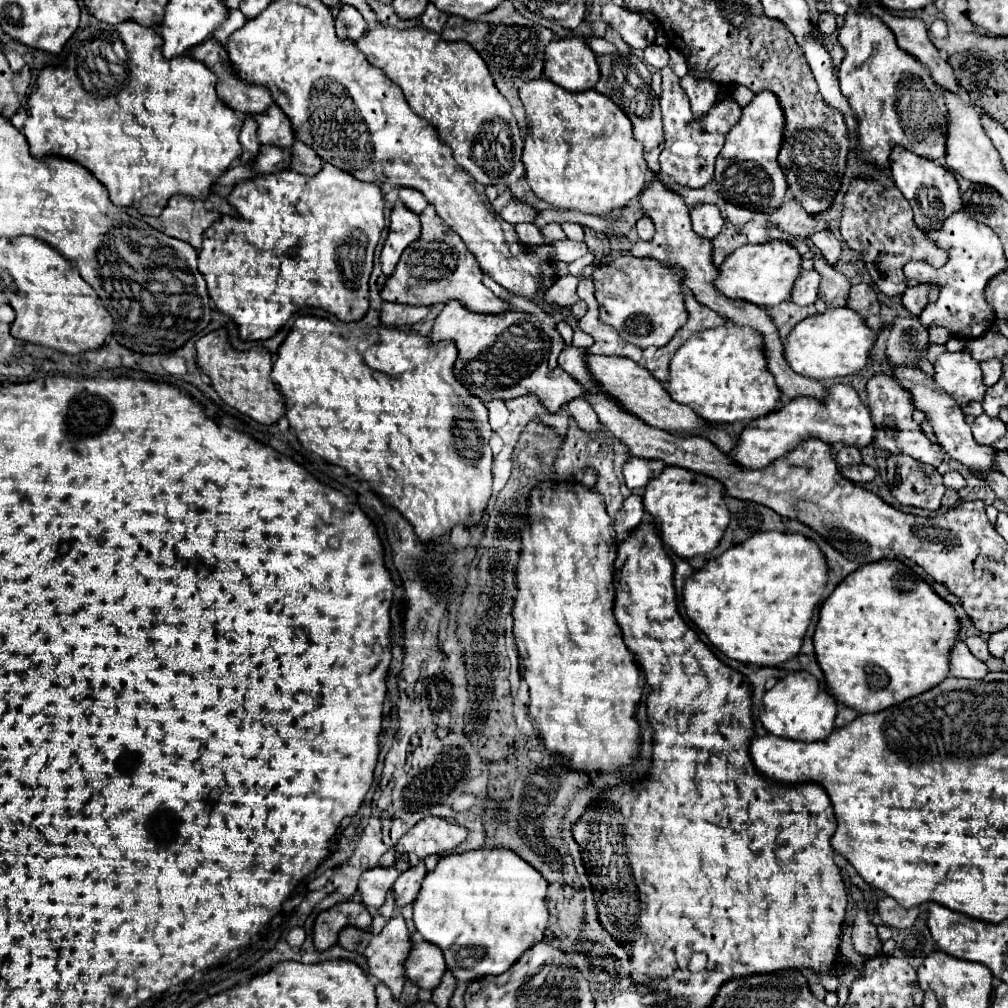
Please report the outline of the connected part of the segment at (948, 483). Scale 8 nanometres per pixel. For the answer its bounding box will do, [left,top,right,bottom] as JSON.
[944,472,966,490]

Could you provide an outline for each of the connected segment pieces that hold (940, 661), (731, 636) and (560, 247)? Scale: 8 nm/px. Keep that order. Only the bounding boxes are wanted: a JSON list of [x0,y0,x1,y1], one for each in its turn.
[[812,560,960,714],[682,532,828,668],[552,240,588,262]]

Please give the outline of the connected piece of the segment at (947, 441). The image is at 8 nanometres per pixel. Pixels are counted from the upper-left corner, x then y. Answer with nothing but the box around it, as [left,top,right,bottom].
[888,360,996,472]

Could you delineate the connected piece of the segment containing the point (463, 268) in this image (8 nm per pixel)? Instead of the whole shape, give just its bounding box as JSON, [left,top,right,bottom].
[380,206,512,314]

